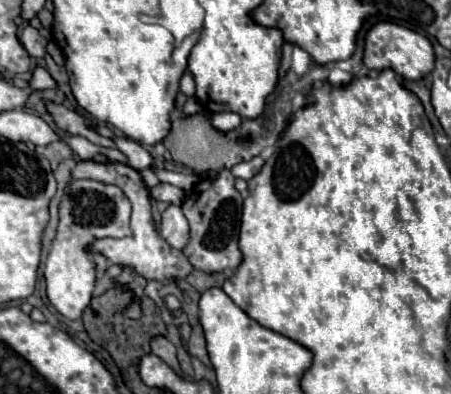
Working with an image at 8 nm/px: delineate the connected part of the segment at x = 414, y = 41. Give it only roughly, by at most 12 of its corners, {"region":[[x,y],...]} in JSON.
{"region":[[391,21],[365,35],[363,63],[403,79],[433,71],[425,35]]}

